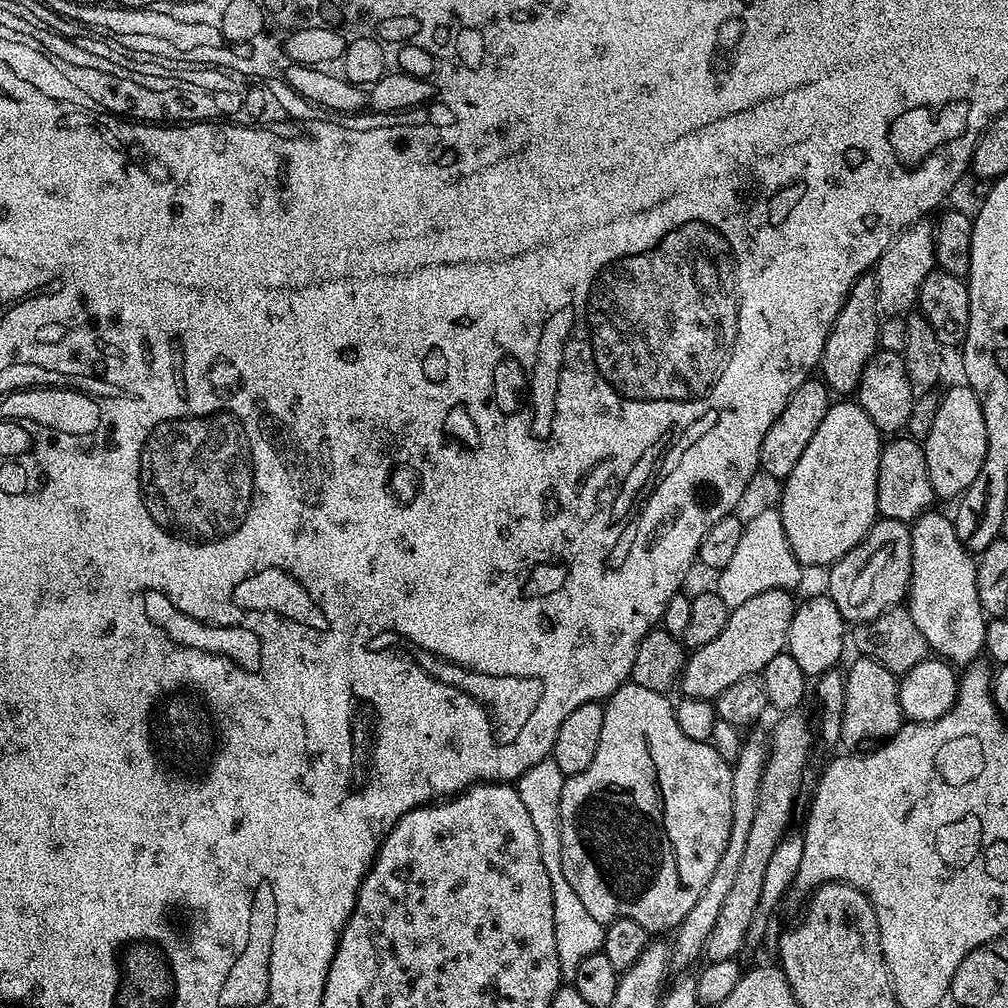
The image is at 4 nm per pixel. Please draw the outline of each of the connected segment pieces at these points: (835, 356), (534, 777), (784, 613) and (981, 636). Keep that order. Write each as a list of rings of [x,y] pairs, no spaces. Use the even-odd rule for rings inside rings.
[[[875,271],[864,272],[854,282],[852,292],[846,298],[842,310],[838,310],[838,318],[834,318],[834,326],[826,338],[826,346],[820,355],[819,375],[837,397],[844,398],[855,393],[860,384],[862,370],[866,370],[866,362],[876,355],[880,348],[880,322],[882,313],[876,302],[878,282]]]
[[[552,759],[534,762],[526,774],[515,781],[514,787],[518,798],[526,806],[530,814],[530,822],[534,822],[534,830],[538,833],[538,846],[542,850],[542,866],[546,866],[546,874],[550,874],[550,890],[554,894],[554,942],[558,946],[558,966],[560,978],[564,982],[575,981],[578,965],[590,954],[601,951],[604,947],[605,925],[598,922],[586,910],[586,905],[578,898],[578,894],[570,887],[566,873],[562,870],[562,838],[560,837],[560,803],[562,802],[562,786],[565,782],[562,770],[558,770],[558,762]]]
[[[775,588],[766,590],[762,594],[754,594],[754,598],[749,598],[742,602],[742,606],[731,609],[728,613],[726,627],[718,638],[706,642],[706,646],[695,649],[684,661],[684,673],[680,675],[678,688],[684,696],[690,698],[702,698],[703,700],[715,701],[722,690],[734,686],[734,682],[747,676],[760,676],[764,671],[766,662],[771,662],[774,654],[785,651],[788,647],[788,635],[790,634],[790,622],[796,613],[797,597],[792,597],[793,593],[786,588]]]
[[[936,511],[924,512],[910,524],[912,565],[906,607],[937,657],[967,666],[981,659],[986,638],[986,614],[978,602],[976,560],[958,538],[953,517]]]

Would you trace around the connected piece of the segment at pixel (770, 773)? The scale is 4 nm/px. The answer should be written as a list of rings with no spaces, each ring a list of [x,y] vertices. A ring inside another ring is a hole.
[[[784,714],[779,717],[776,729],[770,735],[770,747],[768,749],[768,761],[766,770],[762,774],[762,786],[758,794],[758,810],[754,813],[754,822],[750,822],[750,838],[746,841],[746,850],[742,854],[742,867],[738,870],[734,887],[728,891],[722,911],[718,914],[718,922],[714,922],[714,930],[710,938],[706,938],[704,956],[711,962],[737,959],[740,951],[748,944],[748,931],[752,925],[752,919],[756,913],[756,907],[762,894],[762,878],[766,875],[766,862],[770,862],[770,854],[774,854],[774,848],[778,842],[793,827],[792,811],[796,808],[796,799],[804,788],[804,775],[808,772],[808,759],[812,756],[812,736],[814,740],[814,728],[800,717],[800,714]]]

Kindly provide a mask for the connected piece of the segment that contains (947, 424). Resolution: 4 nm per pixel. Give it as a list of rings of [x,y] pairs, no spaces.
[[[967,382],[959,383],[942,392],[934,424],[923,442],[932,495],[939,499],[941,496],[944,500],[953,499],[952,501],[963,496],[974,478],[978,478],[978,470],[982,470],[982,462],[986,462],[988,449],[982,402],[978,402],[978,394]]]

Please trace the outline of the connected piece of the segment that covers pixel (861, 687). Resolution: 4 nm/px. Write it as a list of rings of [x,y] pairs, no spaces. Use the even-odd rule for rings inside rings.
[[[857,655],[856,661],[844,672],[844,705],[842,706],[842,730],[839,743],[845,744],[845,749],[856,750],[859,744],[871,745],[873,742],[883,742],[889,739],[906,722],[902,706],[898,702],[898,690],[900,682],[897,673],[886,670],[882,662],[874,662],[874,658]]]

